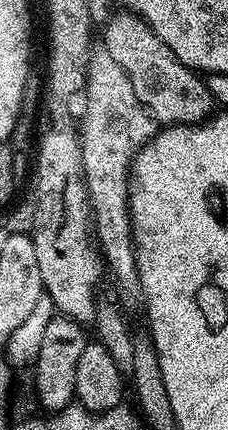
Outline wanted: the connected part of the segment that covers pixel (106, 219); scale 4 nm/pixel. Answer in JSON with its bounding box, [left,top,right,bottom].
[80,51,158,303]

